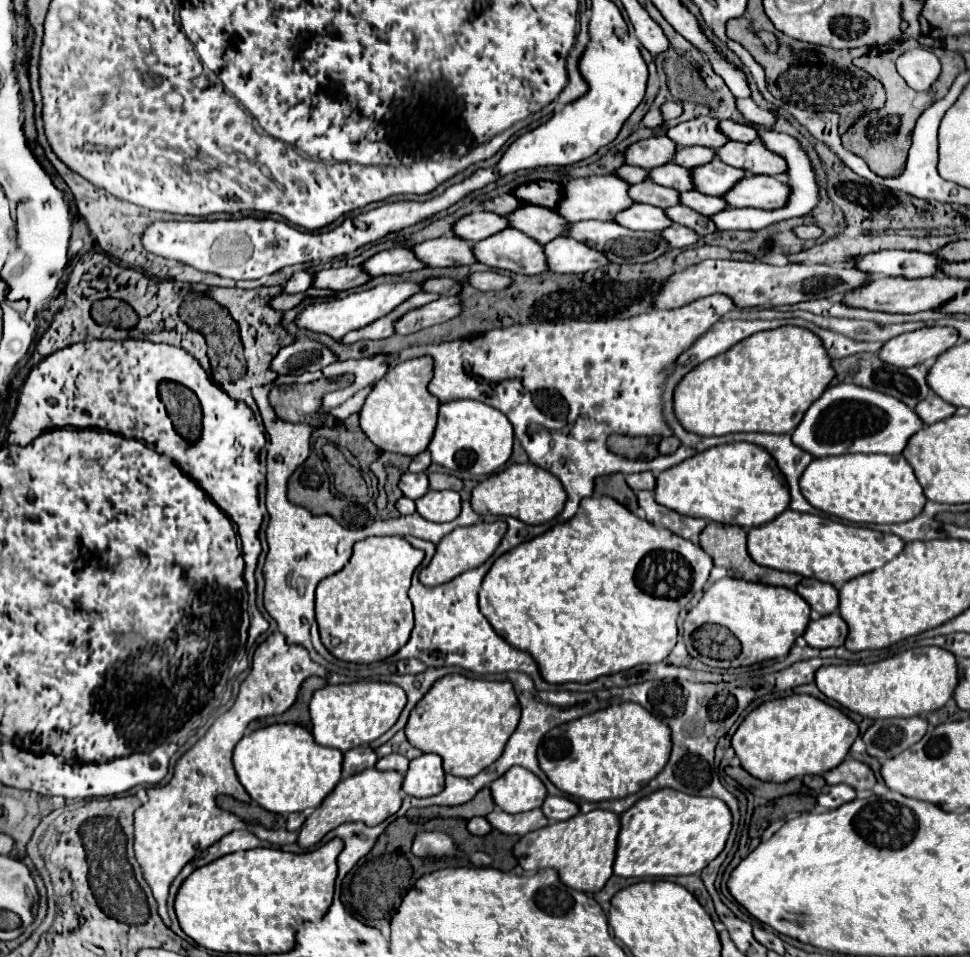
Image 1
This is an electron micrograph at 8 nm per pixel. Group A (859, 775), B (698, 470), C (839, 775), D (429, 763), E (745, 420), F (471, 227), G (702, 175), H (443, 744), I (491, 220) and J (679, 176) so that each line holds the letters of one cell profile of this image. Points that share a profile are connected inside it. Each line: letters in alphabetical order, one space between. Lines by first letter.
A C
B
D
E
F I
G
H
J

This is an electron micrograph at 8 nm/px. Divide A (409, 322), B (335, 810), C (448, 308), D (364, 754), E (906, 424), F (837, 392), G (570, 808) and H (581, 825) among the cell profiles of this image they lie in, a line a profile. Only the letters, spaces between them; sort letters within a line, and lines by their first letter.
A C
B
D
E F
G
H

